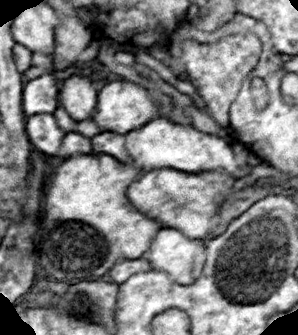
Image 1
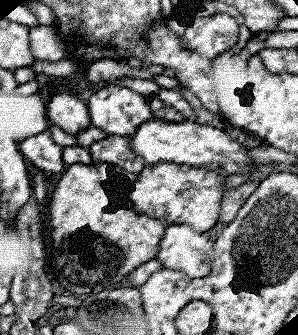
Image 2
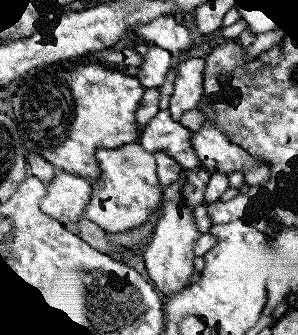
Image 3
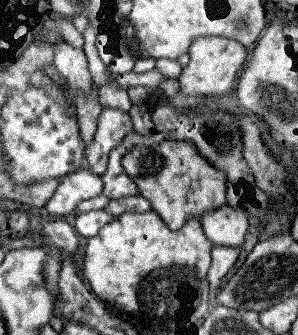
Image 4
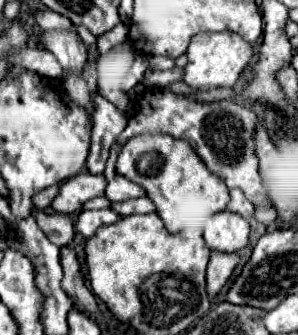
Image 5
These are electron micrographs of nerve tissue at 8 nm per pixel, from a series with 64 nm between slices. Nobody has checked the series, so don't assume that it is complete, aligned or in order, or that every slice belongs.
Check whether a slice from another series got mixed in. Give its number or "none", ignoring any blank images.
none

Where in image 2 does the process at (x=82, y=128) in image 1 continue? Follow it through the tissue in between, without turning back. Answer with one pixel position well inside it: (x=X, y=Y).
(x=88, y=138)

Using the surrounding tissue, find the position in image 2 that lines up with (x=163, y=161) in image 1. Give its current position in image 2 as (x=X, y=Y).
(x=162, y=159)

